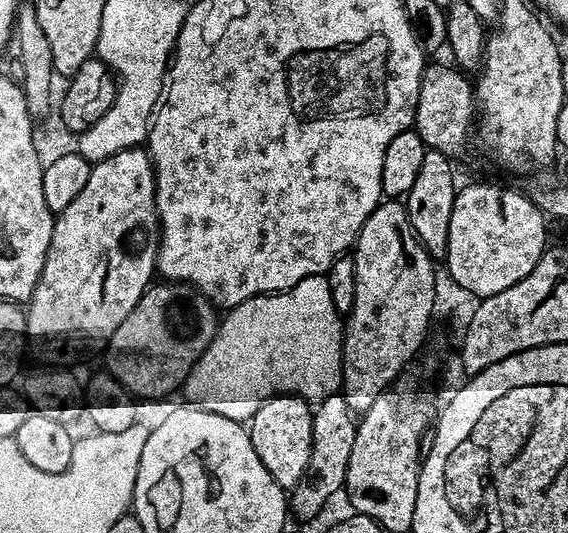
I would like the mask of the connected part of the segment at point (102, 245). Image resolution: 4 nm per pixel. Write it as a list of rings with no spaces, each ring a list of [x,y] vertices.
[[[129,147],[104,161],[93,164],[90,168],[90,176],[84,184],[84,189],[80,189],[80,194],[76,196],[76,201],[68,205],[68,209],[57,212],[54,228],[52,229],[51,245],[48,246],[47,260],[44,261],[43,272],[40,273],[38,284],[32,293],[28,306],[25,308],[26,313],[26,333],[28,336],[29,346],[34,346],[34,351],[42,359],[47,359],[47,364],[58,365],[61,359],[66,359],[69,355],[78,355],[85,349],[86,343],[92,350],[101,352],[109,343],[112,333],[132,313],[132,309],[140,301],[146,288],[151,286],[152,280],[156,275],[158,266],[158,241],[160,238],[160,224],[158,221],[158,210],[154,200],[154,165],[150,162],[150,156],[142,147]]]

